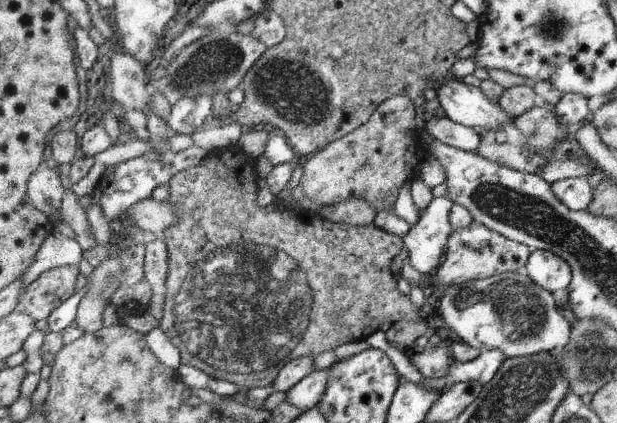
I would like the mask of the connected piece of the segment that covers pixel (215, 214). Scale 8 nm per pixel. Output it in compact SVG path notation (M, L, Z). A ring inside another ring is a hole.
M237 144L234 148L228 148L225 150L222 150L221 152L210 152L199 165L192 166L188 172L182 171L181 173L176 173L169 181L169 192L170 192L170 205L174 207L174 210L176 211L176 215L179 216L179 221L184 223L186 219L188 219L188 223L194 223L194 228L191 232L191 234L185 234L177 231L171 231L165 233L162 237L164 238L165 242L167 243L167 251L170 254L170 271L167 273L167 283L164 285L167 289L167 293L165 294L165 302L163 307L163 316L160 321L159 327L162 328L162 331L166 333L169 337L172 338L174 341L174 344L182 351L182 358L184 363L187 363L190 366L196 366L199 369L206 372L210 377L218 378L222 380L228 380L232 383L235 383L244 390L250 390L250 389L260 389L265 388L266 386L272 386L274 384L274 381L276 379L276 376L279 375L279 372L282 371L282 369L290 363L291 360L295 360L299 357L313 357L315 355L318 355L319 353L324 353L324 351L332 351L338 348L340 345L344 345L347 343L350 343L352 341L358 341L358 340L366 340L370 335L374 333L374 331L378 331L386 321L388 323L398 323L398 321L407 321L407 322L417 322L423 319L423 317L419 316L418 312L420 308L417 305L414 305L414 303L411 302L409 295L403 295L398 290L398 279L395 276L396 274L392 273L391 270L391 264L394 258L399 255L403 248L403 239L400 236L395 236L394 234L388 233L382 228L379 228L378 226L374 224L370 224L368 226L356 226L356 227L350 227L350 225L345 223L336 223L328 221L327 219L324 219L320 214L315 214L313 211L308 209L290 209L289 207L286 207L285 205L282 205L281 203L270 203L267 207L260 207L258 203L256 203L256 198L258 197L258 183L257 183L257 173L255 170L255 161L250 156L246 157L246 154L241 151L239 145ZM224 174L234 175L236 177L236 181L239 181L239 183L236 183L236 185L239 185L238 187L222 187L222 177Z

